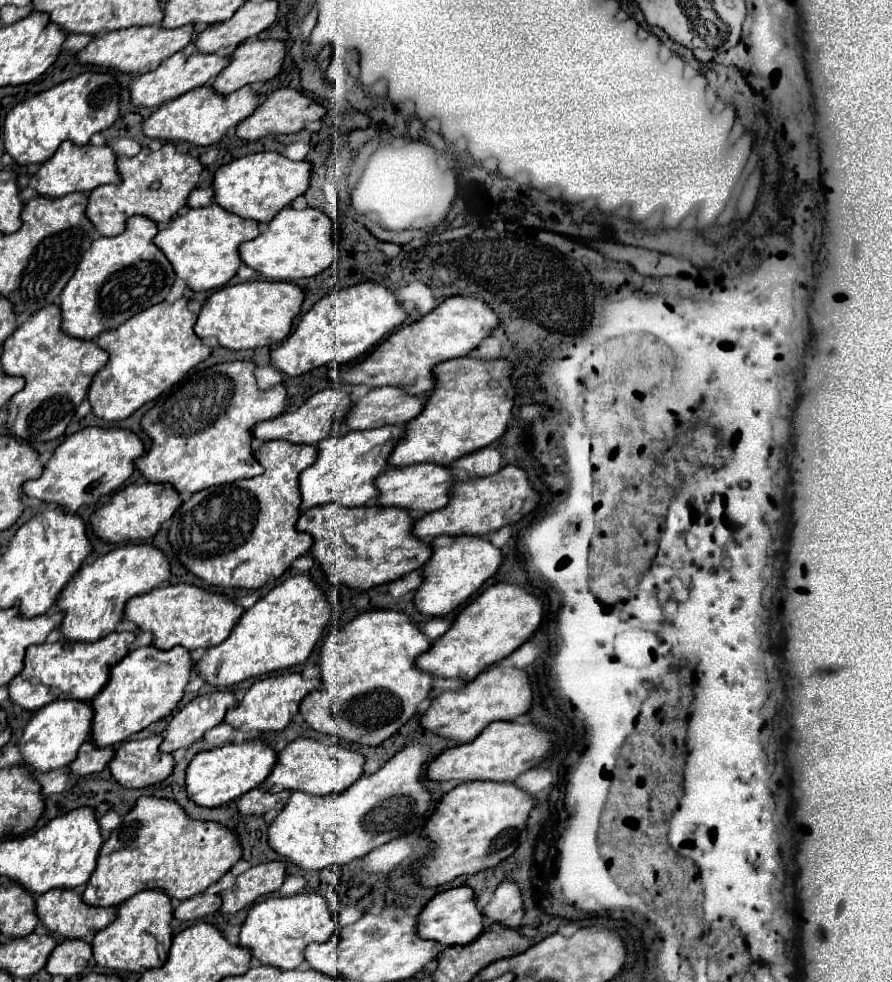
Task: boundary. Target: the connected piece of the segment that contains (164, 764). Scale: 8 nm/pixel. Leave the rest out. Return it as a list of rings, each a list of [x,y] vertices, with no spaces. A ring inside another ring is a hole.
[[[160,734],[122,744],[110,762],[114,780],[124,788],[144,788],[166,780],[172,774],[174,756],[162,754],[160,744]]]

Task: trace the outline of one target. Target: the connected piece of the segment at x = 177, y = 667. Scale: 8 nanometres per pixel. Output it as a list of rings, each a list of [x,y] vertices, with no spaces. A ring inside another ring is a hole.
[[[144,646],[128,652],[126,658],[122,658],[110,670],[110,682],[104,686],[102,694],[98,694],[92,700],[94,742],[98,746],[114,746],[114,744],[126,742],[132,734],[144,730],[158,718],[170,716],[176,704],[184,696],[192,670],[194,670],[194,662],[190,658],[190,652],[182,646],[176,646],[170,650]]]

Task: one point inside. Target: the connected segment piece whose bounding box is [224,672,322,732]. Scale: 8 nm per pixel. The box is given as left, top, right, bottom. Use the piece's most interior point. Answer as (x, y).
(270, 704)

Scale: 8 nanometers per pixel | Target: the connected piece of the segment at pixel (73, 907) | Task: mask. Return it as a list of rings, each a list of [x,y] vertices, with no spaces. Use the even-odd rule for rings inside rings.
[[[48,890],[46,894],[40,894],[36,900],[36,912],[38,918],[46,924],[46,928],[52,934],[60,934],[60,936],[70,936],[70,938],[80,938],[80,940],[92,940],[88,938],[90,934],[106,928],[110,922],[114,922],[114,918],[118,916],[118,908],[108,906],[108,908],[96,908],[96,906],[88,906],[82,900],[82,894],[78,890]]]

